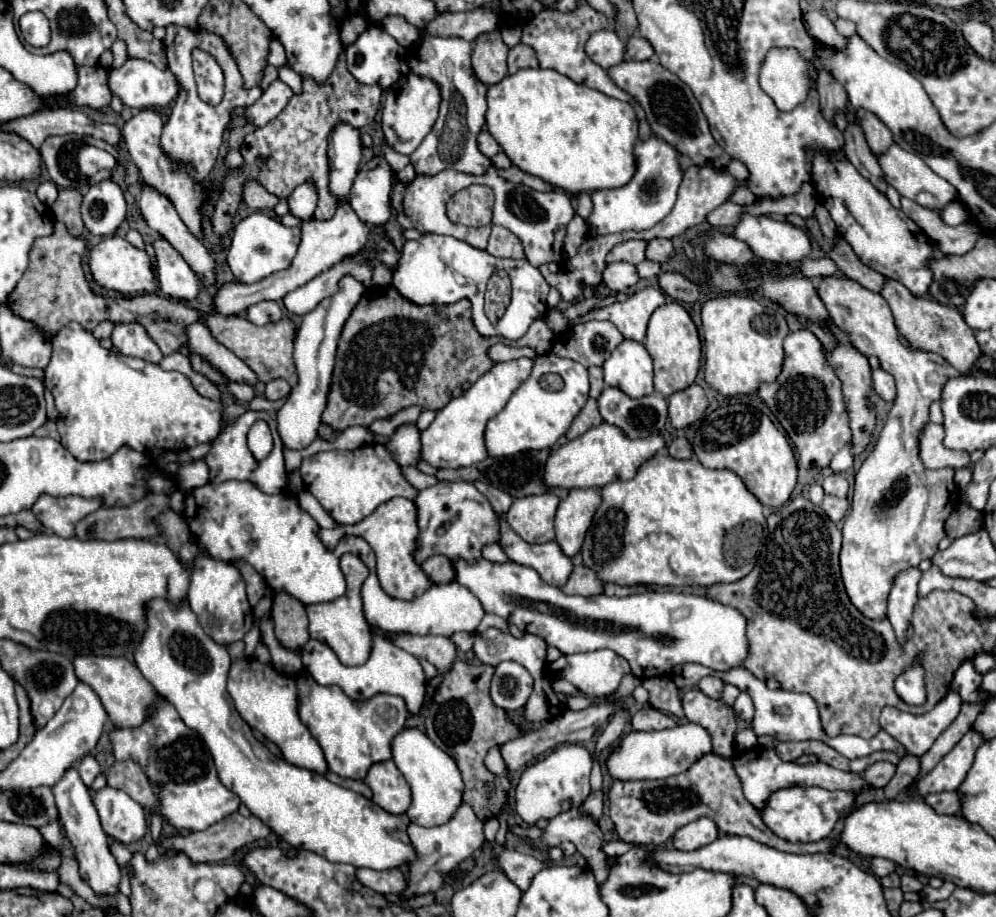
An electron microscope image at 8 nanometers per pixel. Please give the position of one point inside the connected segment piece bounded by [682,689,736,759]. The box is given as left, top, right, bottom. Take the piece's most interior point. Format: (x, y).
(713, 714)

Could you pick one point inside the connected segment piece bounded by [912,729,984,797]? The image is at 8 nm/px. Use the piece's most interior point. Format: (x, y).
(948, 775)

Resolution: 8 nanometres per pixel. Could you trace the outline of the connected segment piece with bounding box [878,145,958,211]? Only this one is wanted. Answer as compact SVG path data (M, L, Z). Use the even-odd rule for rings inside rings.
M892 145L884 155L878 157L878 163L882 165L884 173L886 173L886 181L896 187L896 191L902 195L902 197L908 197L912 201L916 201L918 205L926 207L926 209L932 209L932 211L942 211L948 203L956 201L958 195L956 195L956 189L942 177L938 177L918 155L914 153L908 153L904 151L902 147L898 145Z

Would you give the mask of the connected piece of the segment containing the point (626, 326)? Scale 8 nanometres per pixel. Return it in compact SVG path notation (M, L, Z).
M644 287L632 293L626 301L616 301L600 311L590 311L588 315L580 315L580 319L572 319L570 325L586 323L588 319L608 319L618 331L632 341L644 341L646 325L652 311L666 303L666 295L658 287Z

